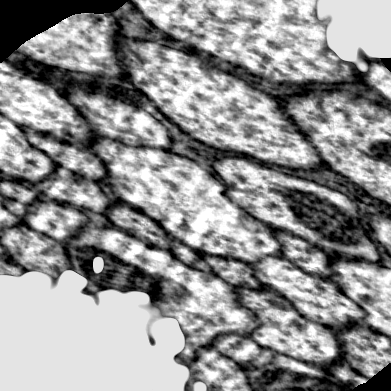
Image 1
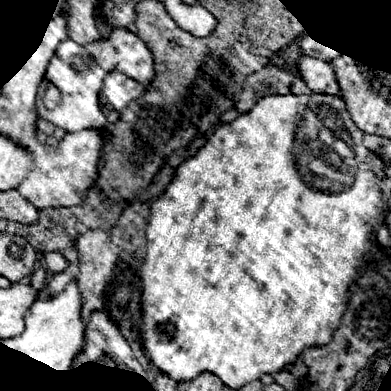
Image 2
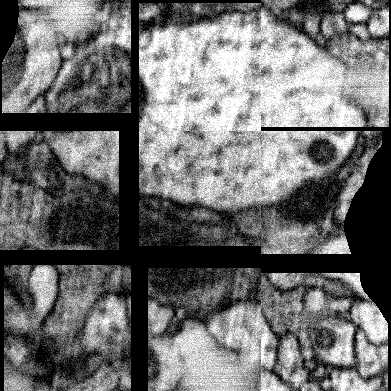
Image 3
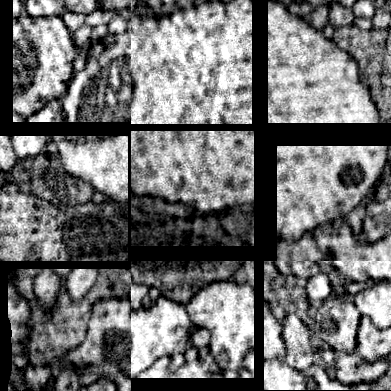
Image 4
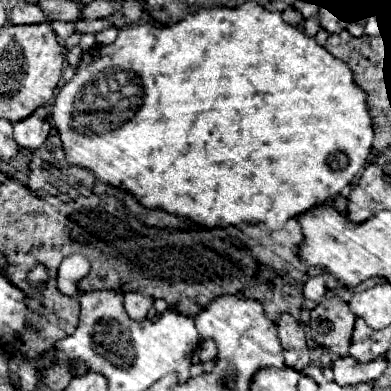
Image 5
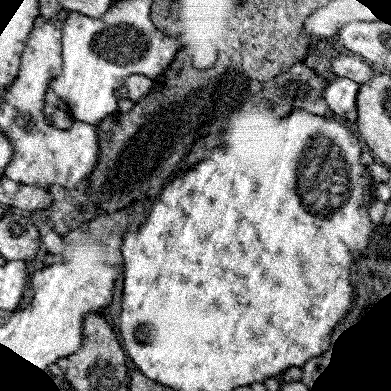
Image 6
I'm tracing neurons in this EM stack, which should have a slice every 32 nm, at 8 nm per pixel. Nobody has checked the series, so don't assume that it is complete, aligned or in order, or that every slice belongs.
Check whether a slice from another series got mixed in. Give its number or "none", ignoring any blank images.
1

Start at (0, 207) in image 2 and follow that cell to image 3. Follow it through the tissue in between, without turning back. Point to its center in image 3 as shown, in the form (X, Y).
(291, 368)

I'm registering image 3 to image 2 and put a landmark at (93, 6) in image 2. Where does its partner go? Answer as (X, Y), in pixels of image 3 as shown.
(80, 379)

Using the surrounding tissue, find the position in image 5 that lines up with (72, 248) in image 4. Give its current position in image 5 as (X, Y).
(75, 242)

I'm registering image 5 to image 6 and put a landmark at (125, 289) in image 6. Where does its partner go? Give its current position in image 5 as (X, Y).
(312, 202)

